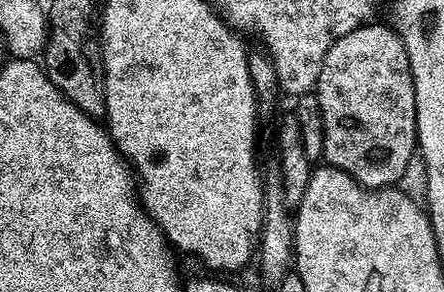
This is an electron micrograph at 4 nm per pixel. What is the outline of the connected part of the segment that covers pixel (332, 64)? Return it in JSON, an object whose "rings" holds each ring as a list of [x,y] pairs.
{"rings":[[[367,24],[340,36],[320,68],[316,87],[320,112],[324,120],[324,158],[329,165],[348,172],[367,190],[393,187],[406,174],[410,161],[416,158],[418,125],[416,124],[416,92],[407,52],[393,25]]]}

